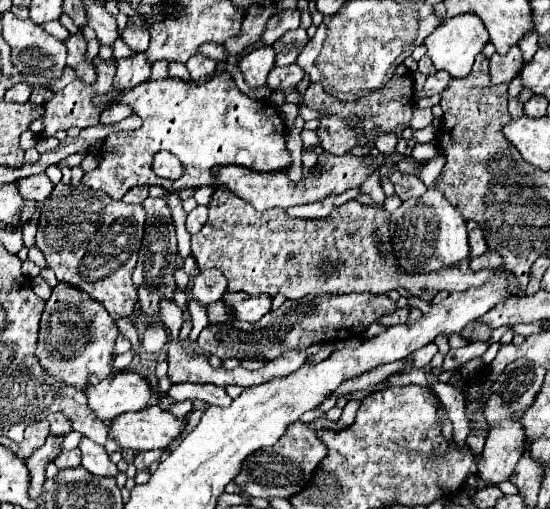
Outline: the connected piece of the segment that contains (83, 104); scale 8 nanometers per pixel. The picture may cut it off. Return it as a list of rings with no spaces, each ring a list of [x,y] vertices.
[[[100,57],[94,59],[96,63],[96,71],[98,71],[98,79],[94,85],[84,85],[80,79],[72,81],[70,85],[66,85],[60,93],[54,95],[52,101],[48,101],[44,105],[46,113],[42,117],[42,123],[44,123],[44,137],[50,137],[58,131],[64,131],[66,127],[90,127],[90,125],[98,125],[100,123],[100,113],[102,109],[94,107],[92,105],[92,97],[100,95],[100,93],[106,93],[110,87],[112,87],[112,79],[114,79],[114,73],[116,73],[116,59],[110,59],[108,63],[104,63]]]

